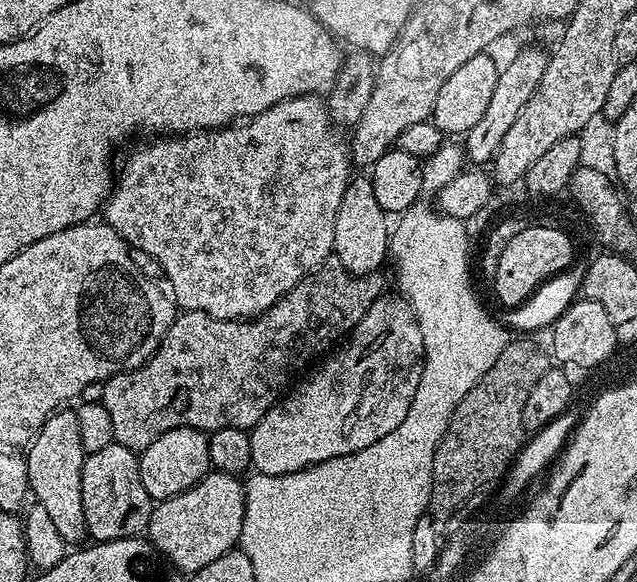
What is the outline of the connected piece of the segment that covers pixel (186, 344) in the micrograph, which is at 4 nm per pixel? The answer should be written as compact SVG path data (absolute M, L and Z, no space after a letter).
M328 258L268 311L253 318L221 320L203 312L179 311L151 360L130 372L111 376L104 383L101 404L112 417L114 443L140 454L168 430L195 428L211 434L224 427L253 428L279 399L281 388L297 368L304 367L306 360L317 352L332 347L334 340L349 337L368 306L383 295L380 277L378 274L354 276L337 258Z

